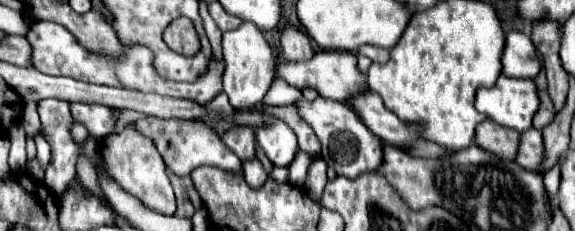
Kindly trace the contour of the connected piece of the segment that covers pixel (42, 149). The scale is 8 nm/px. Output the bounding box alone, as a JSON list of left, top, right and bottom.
[35,133,51,167]

